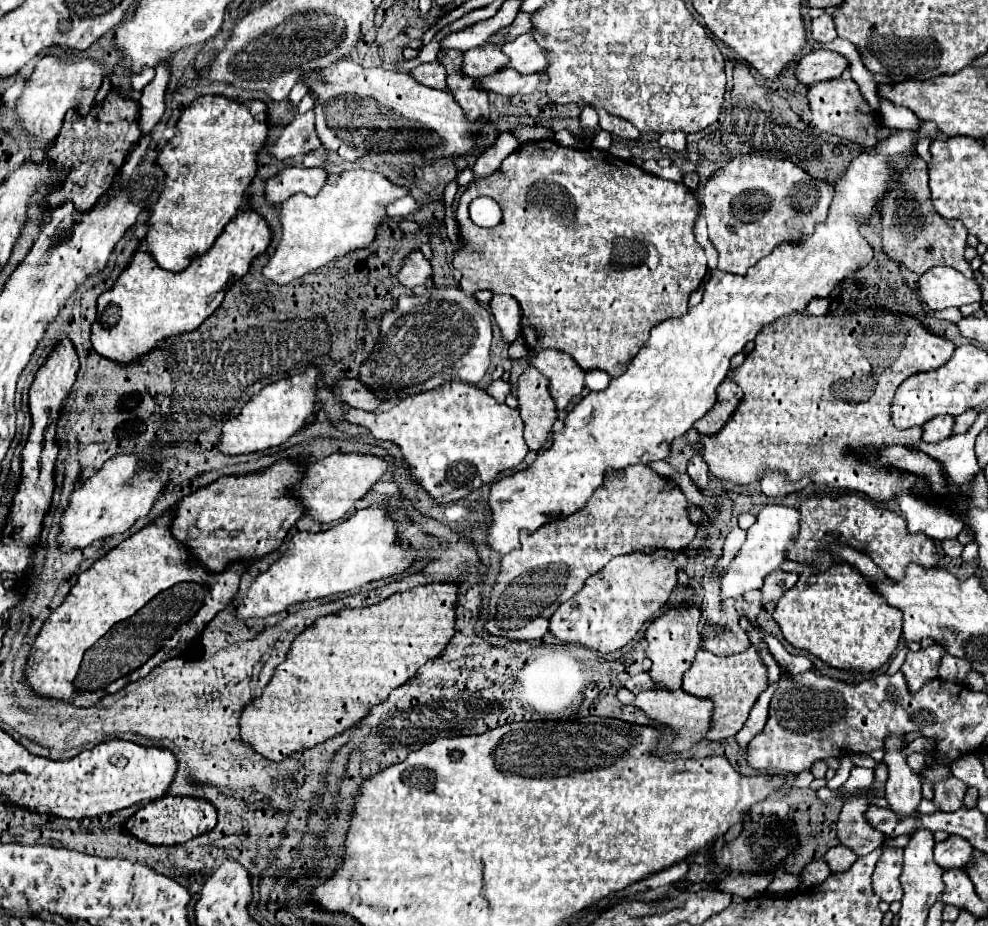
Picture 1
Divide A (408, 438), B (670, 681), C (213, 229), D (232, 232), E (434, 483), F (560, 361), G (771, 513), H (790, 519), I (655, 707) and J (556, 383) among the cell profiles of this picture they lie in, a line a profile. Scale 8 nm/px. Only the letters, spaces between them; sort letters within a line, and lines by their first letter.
A E
B
C
D
F J
G H
I

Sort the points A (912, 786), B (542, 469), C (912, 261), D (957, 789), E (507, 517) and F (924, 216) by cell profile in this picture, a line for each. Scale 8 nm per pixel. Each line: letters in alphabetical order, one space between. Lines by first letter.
A
B E
C F
D

